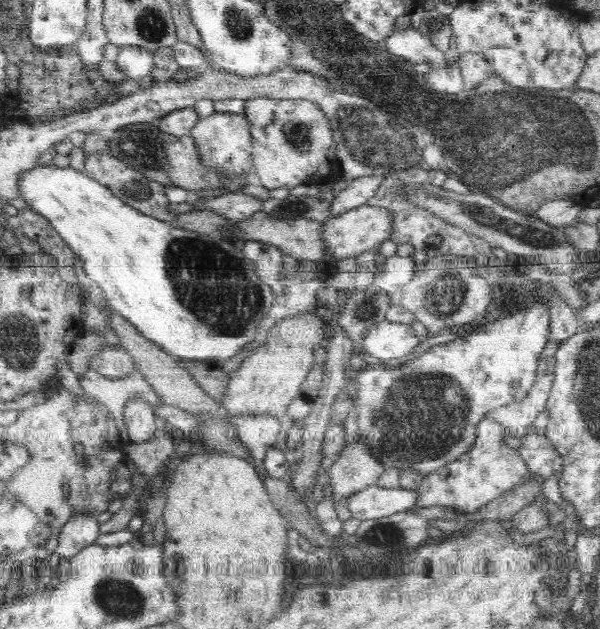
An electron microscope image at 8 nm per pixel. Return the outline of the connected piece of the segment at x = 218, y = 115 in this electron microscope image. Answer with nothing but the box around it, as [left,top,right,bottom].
[188,112,253,177]

